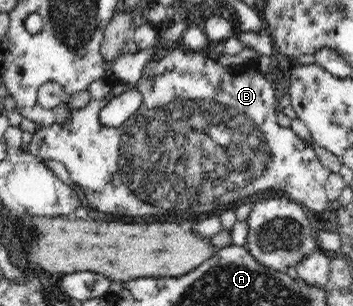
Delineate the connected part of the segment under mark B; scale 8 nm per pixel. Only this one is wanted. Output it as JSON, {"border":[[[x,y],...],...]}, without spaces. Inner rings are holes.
{"border":[[[180,45],[169,46],[166,54],[158,59],[151,60],[146,63],[141,72],[141,77],[136,83],[138,91],[142,94],[142,105],[136,110],[122,125],[118,127],[106,127],[99,118],[100,110],[117,95],[128,91],[128,84],[114,83],[110,93],[100,100],[91,100],[85,107],[75,108],[71,113],[71,120],[68,124],[55,123],[50,127],[38,129],[33,135],[32,141],[29,143],[29,151],[32,155],[41,159],[54,159],[61,161],[66,166],[70,173],[72,181],[82,194],[84,203],[90,208],[99,211],[100,213],[124,214],[132,217],[144,216],[162,216],[177,217],[182,219],[202,219],[208,215],[214,214],[219,207],[225,207],[228,203],[236,203],[241,199],[246,199],[264,193],[265,191],[284,191],[287,199],[290,199],[304,206],[307,210],[315,213],[324,212],[329,209],[331,201],[328,200],[328,195],[324,190],[326,179],[328,179],[328,170],[318,160],[312,146],[308,146],[302,139],[287,128],[282,128],[276,121],[276,116],[279,109],[279,100],[276,99],[276,91],[272,84],[271,75],[263,75],[259,71],[248,71],[248,73],[240,73],[240,75],[230,75],[228,68],[222,67],[213,59],[199,54],[196,50],[186,50]]]}

